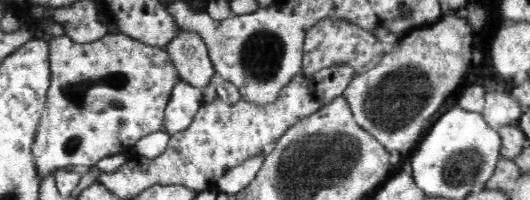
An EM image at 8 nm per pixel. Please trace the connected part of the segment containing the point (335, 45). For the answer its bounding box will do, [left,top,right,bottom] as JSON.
[301,19,380,77]

